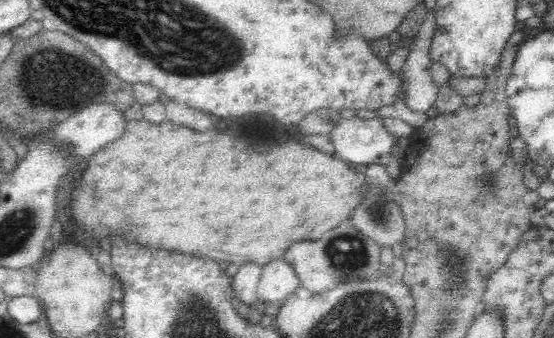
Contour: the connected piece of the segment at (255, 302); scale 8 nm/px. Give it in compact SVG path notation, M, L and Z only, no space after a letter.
M244 264L238 270L238 276L234 276L234 290L233 294L240 299L240 301L250 305L252 309L260 311L263 316L274 318L278 310L278 306L272 303L262 301L258 296L258 284L260 276L262 275L262 265L258 264Z

